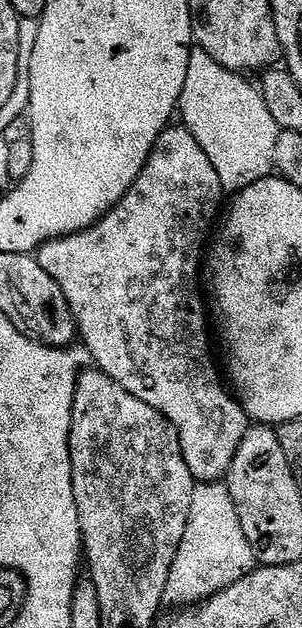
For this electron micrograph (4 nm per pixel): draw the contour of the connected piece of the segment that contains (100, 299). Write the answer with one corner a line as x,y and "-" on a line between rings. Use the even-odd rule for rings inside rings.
185,132
162,134
160,141
152,150
152,156
142,170
142,174
132,184
132,189
120,199
119,204
100,223
92,225
84,232
76,232
73,236
64,236
61,240
51,240
38,253
42,270
46,270
46,274
50,274
50,278
54,278
54,282
58,282
62,294
66,294
68,305
76,318
79,337
82,339
83,347
92,356
95,367
114,382
118,382
118,386
122,386
130,394
134,394
134,398
142,398
142,402
146,402
146,406
154,406
154,410
163,414
180,433
183,455
188,452
188,372
192,370
190,364
194,360
194,350
202,350
200,342
204,340
203,315
200,312
199,296
196,296
196,288
194,288
194,276
196,276
194,246
200,246
200,222
204,224
204,222
218,218
216,203
220,200
220,194
222,195
221,188
218,171
212,168
206,151
202,150
202,146
191,134

